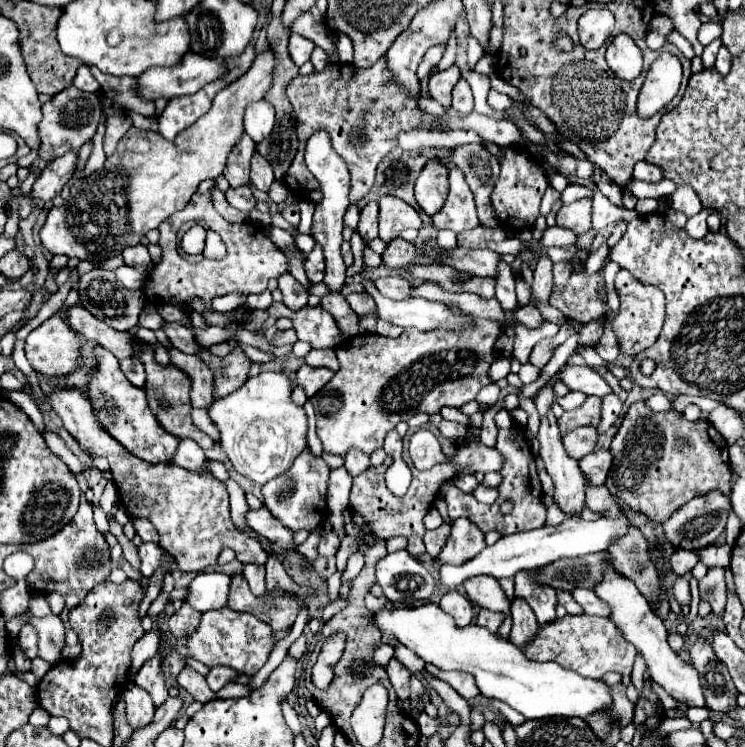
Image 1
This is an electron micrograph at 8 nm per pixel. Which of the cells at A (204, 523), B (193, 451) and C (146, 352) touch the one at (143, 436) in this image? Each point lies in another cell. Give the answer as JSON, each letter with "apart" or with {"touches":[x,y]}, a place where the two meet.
{"A":{"touches":[119,441]},"B":{"touches":[175,450]},"C":{"touches":[157,418]}}

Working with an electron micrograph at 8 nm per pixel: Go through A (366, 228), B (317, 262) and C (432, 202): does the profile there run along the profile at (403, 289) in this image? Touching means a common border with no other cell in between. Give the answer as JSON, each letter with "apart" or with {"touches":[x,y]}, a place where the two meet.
{"A":"apart","B":"apart","C":"apart"}

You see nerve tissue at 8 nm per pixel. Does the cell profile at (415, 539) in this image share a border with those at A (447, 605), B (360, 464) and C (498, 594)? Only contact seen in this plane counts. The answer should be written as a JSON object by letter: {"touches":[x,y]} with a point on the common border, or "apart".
{"A":"apart","B":{"touches":[362,471]},"C":"apart"}

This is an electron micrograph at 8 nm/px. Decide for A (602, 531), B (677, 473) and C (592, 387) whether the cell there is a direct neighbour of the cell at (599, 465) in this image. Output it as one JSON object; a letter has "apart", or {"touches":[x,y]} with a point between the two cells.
{"A":"apart","B":{"touches":[610,467]},"C":"apart"}

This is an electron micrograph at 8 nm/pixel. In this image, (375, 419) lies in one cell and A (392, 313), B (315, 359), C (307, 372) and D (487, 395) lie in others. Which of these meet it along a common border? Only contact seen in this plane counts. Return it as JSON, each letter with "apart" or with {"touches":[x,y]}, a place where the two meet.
{"A":{"touches":[435,328]},"B":{"touches":[337,359]},"C":{"touches":[323,386]},"D":{"touches":[480,389]}}

